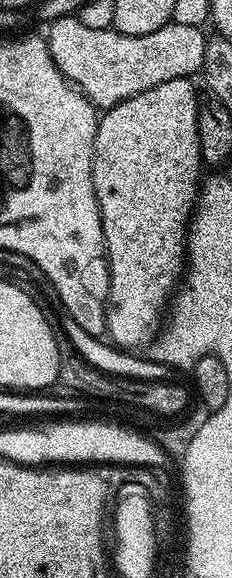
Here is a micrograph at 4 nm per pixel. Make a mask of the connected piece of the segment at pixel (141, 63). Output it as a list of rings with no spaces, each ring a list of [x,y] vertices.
[[[78,16],[59,18],[47,27],[46,41],[50,48],[50,56],[64,77],[92,101],[97,108],[117,106],[130,96],[138,96],[138,92],[146,92],[166,80],[192,78],[201,73],[204,64],[204,53],[208,47],[205,31],[201,28],[189,28],[183,24],[167,22],[158,32],[150,32],[150,36],[126,36],[111,28],[86,28]]]

